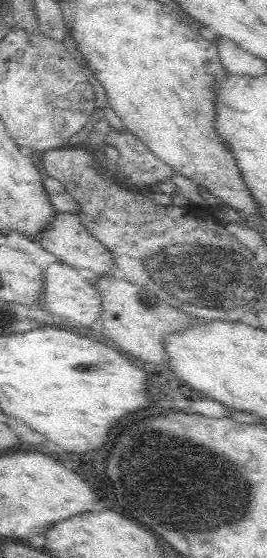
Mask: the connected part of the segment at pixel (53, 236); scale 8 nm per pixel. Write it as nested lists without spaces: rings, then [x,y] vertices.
[[[60,213],[52,223],[51,230],[39,243],[44,249],[52,252],[60,260],[66,264],[71,264],[74,268],[81,269],[87,273],[91,273],[96,277],[116,277],[122,278],[123,272],[119,268],[117,260],[107,246],[104,246],[98,238],[96,238],[81,221],[77,214]]]

